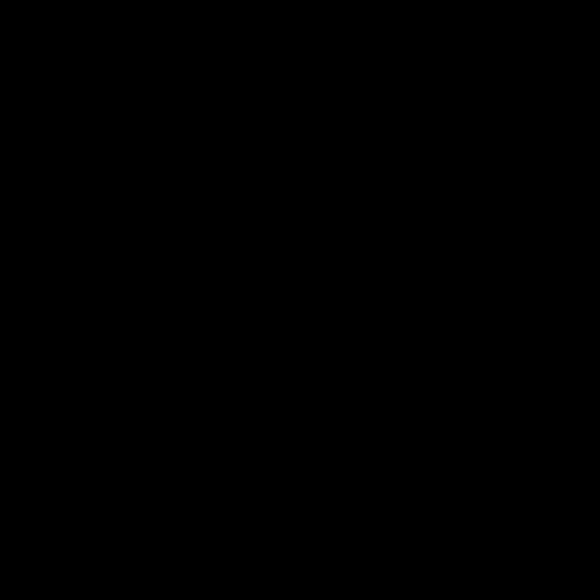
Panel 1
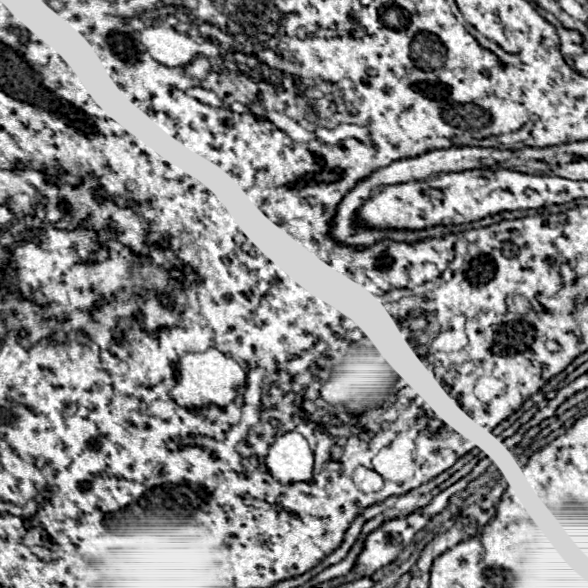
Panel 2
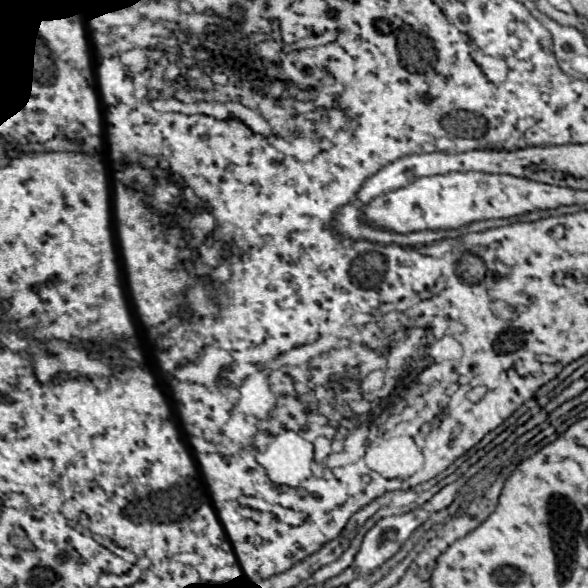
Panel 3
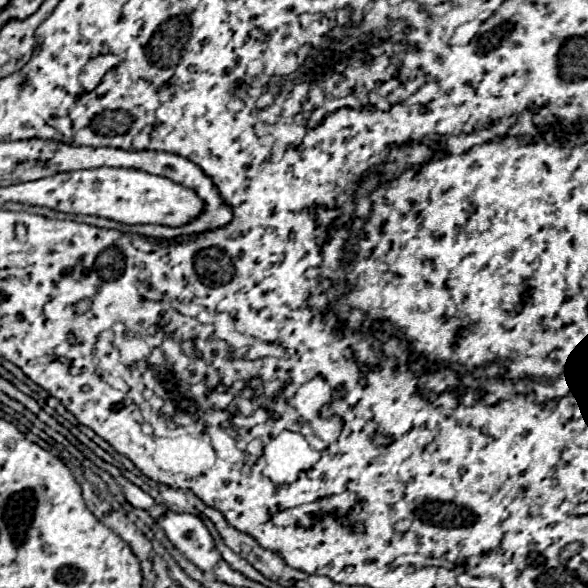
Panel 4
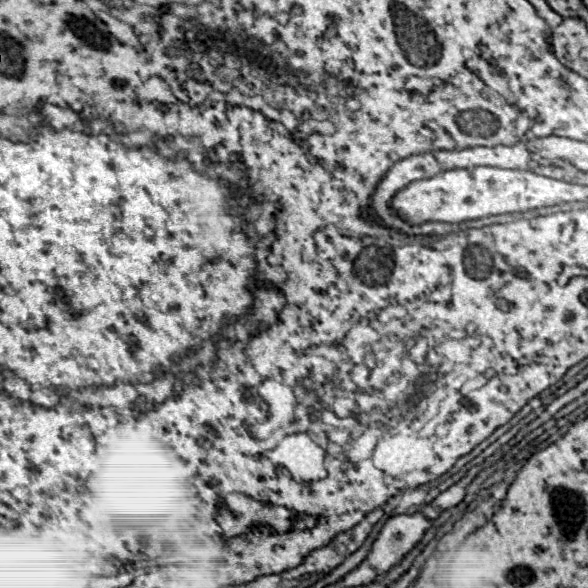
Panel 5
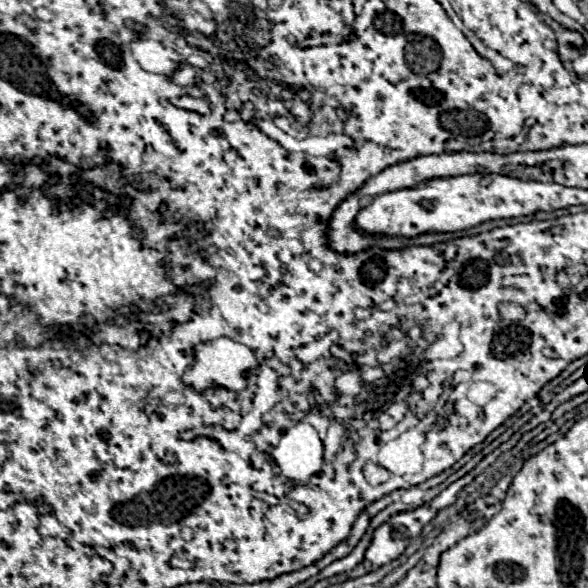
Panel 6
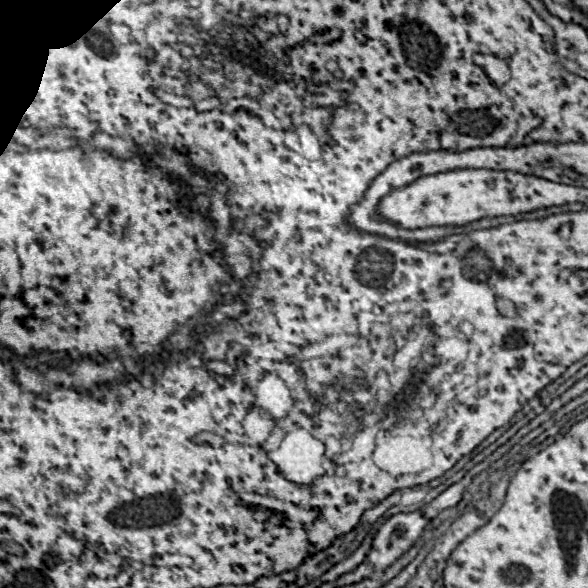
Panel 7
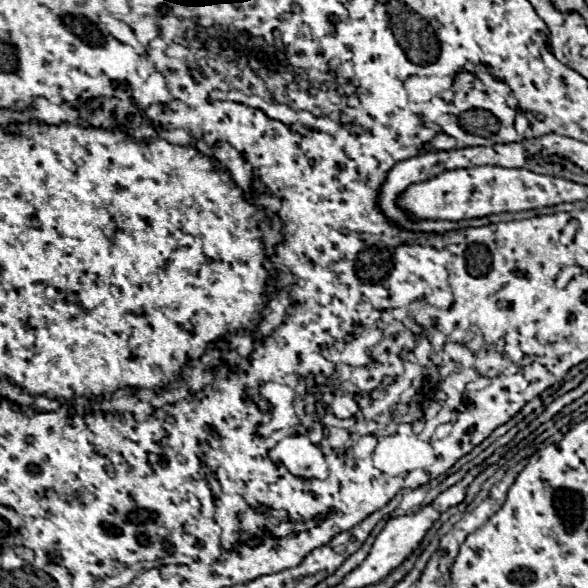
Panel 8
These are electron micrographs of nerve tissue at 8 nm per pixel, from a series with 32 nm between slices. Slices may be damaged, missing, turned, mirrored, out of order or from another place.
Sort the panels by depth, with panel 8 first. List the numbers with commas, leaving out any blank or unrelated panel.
8, 5, 4, 7, 3, 6, 2

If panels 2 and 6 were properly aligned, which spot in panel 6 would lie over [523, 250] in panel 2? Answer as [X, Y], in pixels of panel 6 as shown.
[515, 258]

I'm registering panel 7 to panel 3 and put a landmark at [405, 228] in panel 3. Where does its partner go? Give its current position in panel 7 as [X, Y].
[411, 226]

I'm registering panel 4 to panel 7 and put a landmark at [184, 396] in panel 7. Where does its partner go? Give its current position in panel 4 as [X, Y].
[403, 396]

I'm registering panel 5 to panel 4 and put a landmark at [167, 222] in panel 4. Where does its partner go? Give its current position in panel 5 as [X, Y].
[420, 222]

